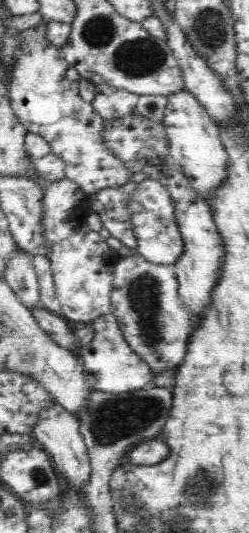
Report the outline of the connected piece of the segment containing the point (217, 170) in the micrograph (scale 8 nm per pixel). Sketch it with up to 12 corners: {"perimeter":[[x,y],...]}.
{"perimeter":[[187,89],[168,98],[168,151],[211,207],[228,152]]}

